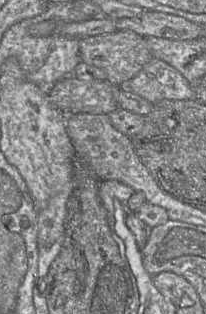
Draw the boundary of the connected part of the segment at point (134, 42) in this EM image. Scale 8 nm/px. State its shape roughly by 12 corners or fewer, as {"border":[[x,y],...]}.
{"border":[[130,30],[82,38],[81,61],[125,86],[153,58]]}

